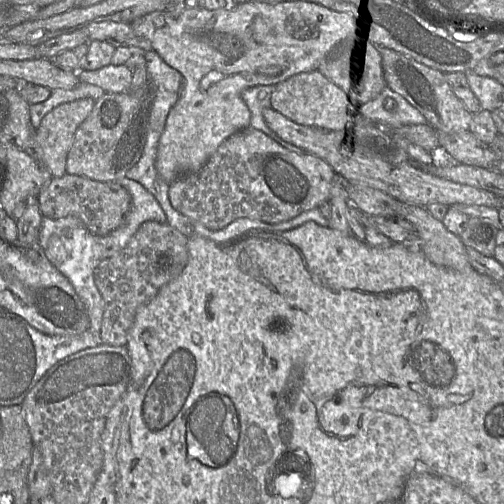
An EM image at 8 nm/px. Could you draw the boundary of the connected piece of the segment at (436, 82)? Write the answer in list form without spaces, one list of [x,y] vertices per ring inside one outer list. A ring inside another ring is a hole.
[[[380,46],[382,66],[387,86],[402,95],[426,118],[428,124],[436,130],[446,133],[455,133],[468,130],[472,113],[469,112],[462,101],[454,94],[445,79],[445,73],[431,68],[393,49]]]

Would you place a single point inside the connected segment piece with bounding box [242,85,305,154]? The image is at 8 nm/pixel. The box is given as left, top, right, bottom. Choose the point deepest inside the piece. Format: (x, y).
(257, 98)

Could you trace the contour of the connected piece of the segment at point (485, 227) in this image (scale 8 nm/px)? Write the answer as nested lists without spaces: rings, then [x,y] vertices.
[[[468,216],[463,224],[461,233],[457,234],[457,236],[465,246],[472,248],[473,250],[477,251],[478,253],[484,256],[492,256],[495,248],[494,230],[495,227],[491,225],[488,220]]]

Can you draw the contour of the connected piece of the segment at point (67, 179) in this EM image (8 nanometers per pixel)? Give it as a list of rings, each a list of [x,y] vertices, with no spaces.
[[[66,173],[60,178],[52,178],[38,195],[38,205],[42,216],[60,219],[69,215],[78,217],[97,236],[105,236],[120,227],[131,207],[131,196],[114,181],[97,181],[84,176]]]

